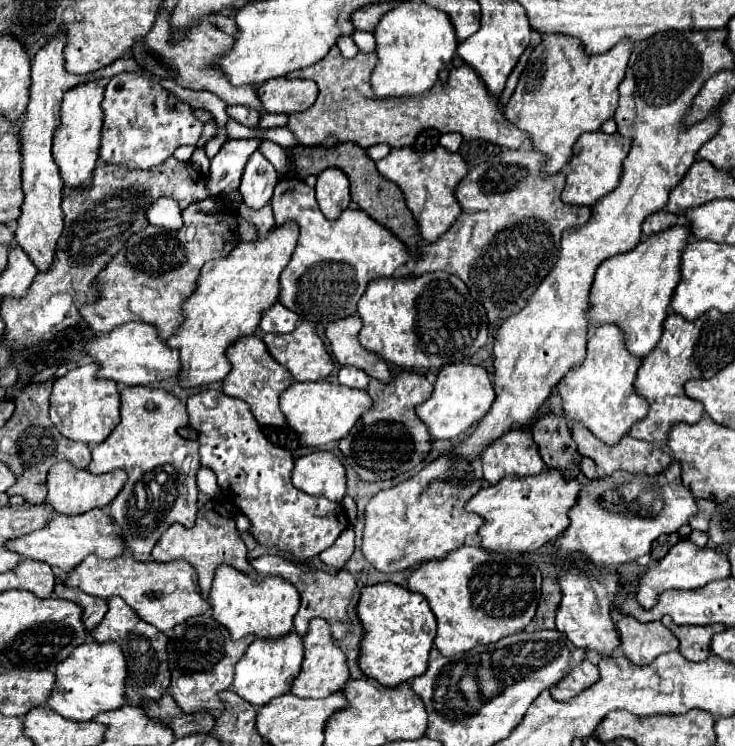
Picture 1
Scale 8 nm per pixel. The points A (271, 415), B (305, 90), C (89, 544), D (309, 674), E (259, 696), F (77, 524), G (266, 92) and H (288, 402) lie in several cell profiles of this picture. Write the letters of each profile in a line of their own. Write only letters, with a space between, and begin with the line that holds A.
A
B G
C F
D
E
H

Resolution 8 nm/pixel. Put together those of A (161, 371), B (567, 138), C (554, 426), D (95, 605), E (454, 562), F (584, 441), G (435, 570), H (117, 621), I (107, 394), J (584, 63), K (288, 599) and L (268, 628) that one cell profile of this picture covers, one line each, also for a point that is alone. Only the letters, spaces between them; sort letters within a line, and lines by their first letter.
A
B J
C
D
E G
F
H
I
K L

